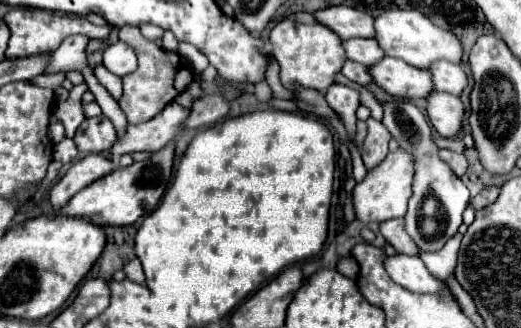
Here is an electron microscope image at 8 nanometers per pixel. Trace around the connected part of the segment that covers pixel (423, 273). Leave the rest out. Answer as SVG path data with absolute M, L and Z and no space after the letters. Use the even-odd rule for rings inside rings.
M405 254L385 256L383 266L389 278L407 290L429 294L437 294L439 290L443 290L443 284L431 276L431 272L425 268L419 256L405 256Z

